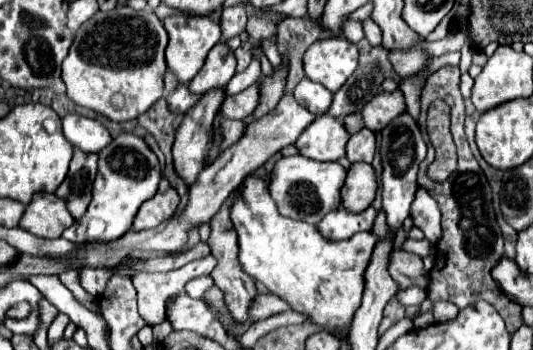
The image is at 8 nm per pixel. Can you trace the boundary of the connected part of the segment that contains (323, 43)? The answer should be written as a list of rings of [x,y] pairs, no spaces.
[[[321,38],[305,54],[305,72],[309,80],[337,92],[357,68],[357,44],[347,38]]]

